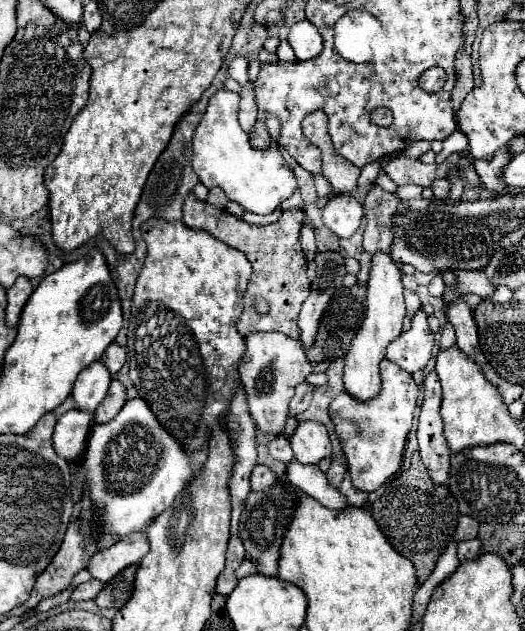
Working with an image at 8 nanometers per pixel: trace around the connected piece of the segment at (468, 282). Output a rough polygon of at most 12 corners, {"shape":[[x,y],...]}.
{"shape":[[460,271],[454,287],[444,291],[444,301],[474,293],[492,295],[494,285],[482,271]]}

